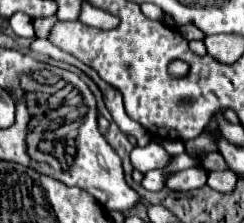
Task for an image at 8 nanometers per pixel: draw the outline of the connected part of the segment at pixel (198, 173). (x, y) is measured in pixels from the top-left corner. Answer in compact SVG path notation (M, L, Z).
M189 168L183 172L177 172L169 178L167 188L171 190L193 190L207 184L207 170L205 168Z

